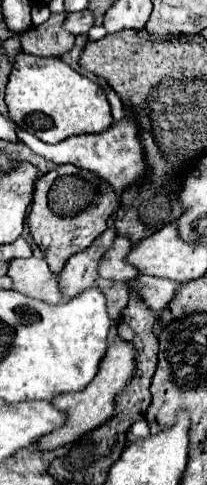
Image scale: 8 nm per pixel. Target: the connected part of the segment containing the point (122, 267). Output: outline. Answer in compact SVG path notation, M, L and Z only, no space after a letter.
M116 237L116 243L108 253L104 253L104 259L100 261L100 277L116 279L116 281L130 281L136 277L136 269L130 267L126 261L130 251L130 241L124 237Z

